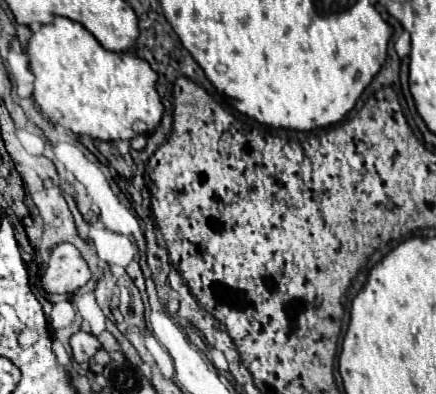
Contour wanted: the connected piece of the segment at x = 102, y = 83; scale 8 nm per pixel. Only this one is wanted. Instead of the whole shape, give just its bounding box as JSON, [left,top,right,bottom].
[27,18,163,140]

